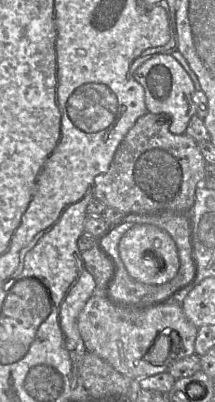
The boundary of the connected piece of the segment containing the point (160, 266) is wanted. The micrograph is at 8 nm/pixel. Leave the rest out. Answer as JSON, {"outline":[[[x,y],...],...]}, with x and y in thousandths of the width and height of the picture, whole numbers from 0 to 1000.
{"outline":[[[628,557],[595,570],[549,604],[549,624],[595,682],[670,706],[791,704],[837,659],[814,600],[767,572],[707,557]]]}

